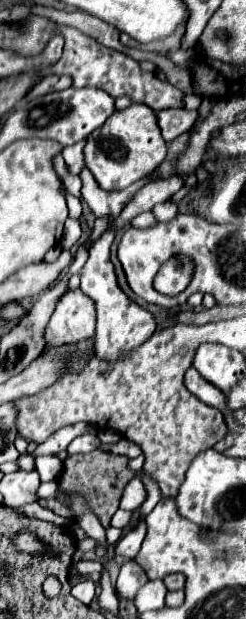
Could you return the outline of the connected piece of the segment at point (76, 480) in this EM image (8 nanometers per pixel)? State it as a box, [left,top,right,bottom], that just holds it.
[59,449,133,527]

